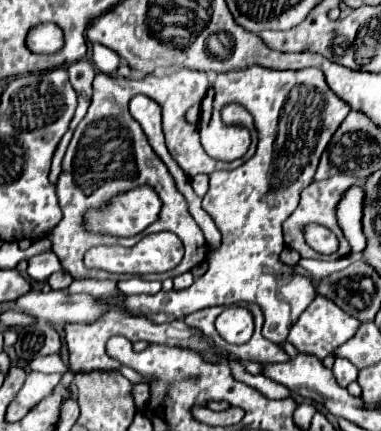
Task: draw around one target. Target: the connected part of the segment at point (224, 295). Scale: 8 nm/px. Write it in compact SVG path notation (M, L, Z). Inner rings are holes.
M249 66L217 74L201 102L202 118L200 114L199 120L201 144L215 160L237 160L251 144L250 132L245 126L225 124L221 120L223 102L243 102L253 114L259 132L257 152L251 160L235 170L215 171L209 176L211 182L203 198L203 210L215 220L223 234L223 242L211 254L209 270L197 278L191 288L123 296L121 308L133 316L163 324L179 318L183 320L187 314L207 306L253 302L259 304L265 314L265 338L281 344L287 338L285 332L289 334L291 326L317 294L305 276L279 260L285 248L281 222L297 208L303 186L313 182L323 150L351 108L335 96L319 68L269 70L263 66Z

